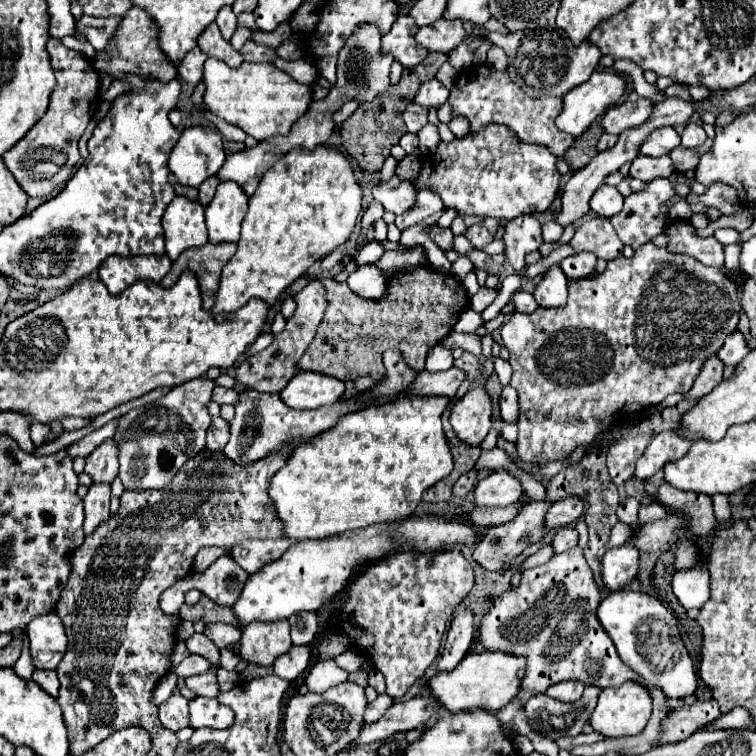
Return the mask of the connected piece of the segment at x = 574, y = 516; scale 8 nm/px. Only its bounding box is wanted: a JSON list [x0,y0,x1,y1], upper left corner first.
[546,496,584,528]

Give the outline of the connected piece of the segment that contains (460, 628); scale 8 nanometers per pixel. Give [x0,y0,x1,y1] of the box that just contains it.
[438,606,476,670]

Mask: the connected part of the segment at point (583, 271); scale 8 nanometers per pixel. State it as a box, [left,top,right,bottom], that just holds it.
[560,252,596,280]

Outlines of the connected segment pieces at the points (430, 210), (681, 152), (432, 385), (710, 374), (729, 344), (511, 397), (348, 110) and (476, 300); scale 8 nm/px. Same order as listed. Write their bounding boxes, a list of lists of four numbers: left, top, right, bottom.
[[394,192,444,230],[672,138,714,172],[408,368,466,398],[686,354,724,398],[718,330,750,366],[500,384,518,422],[334,100,358,124],[470,288,496,312]]

